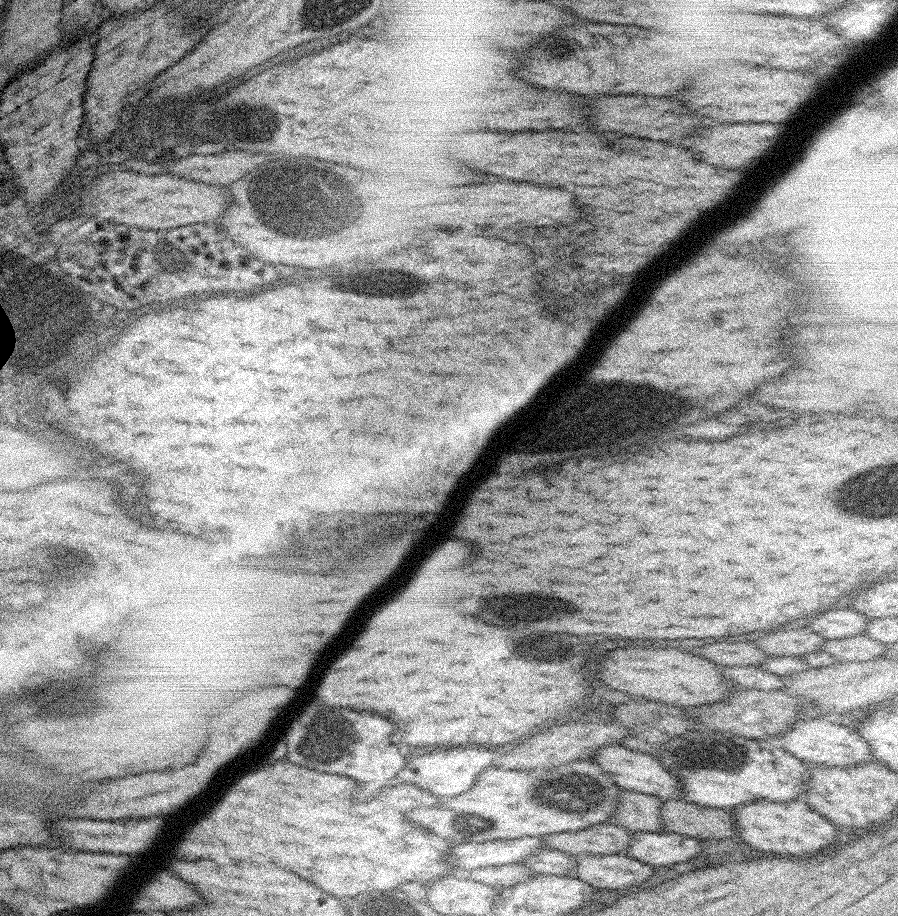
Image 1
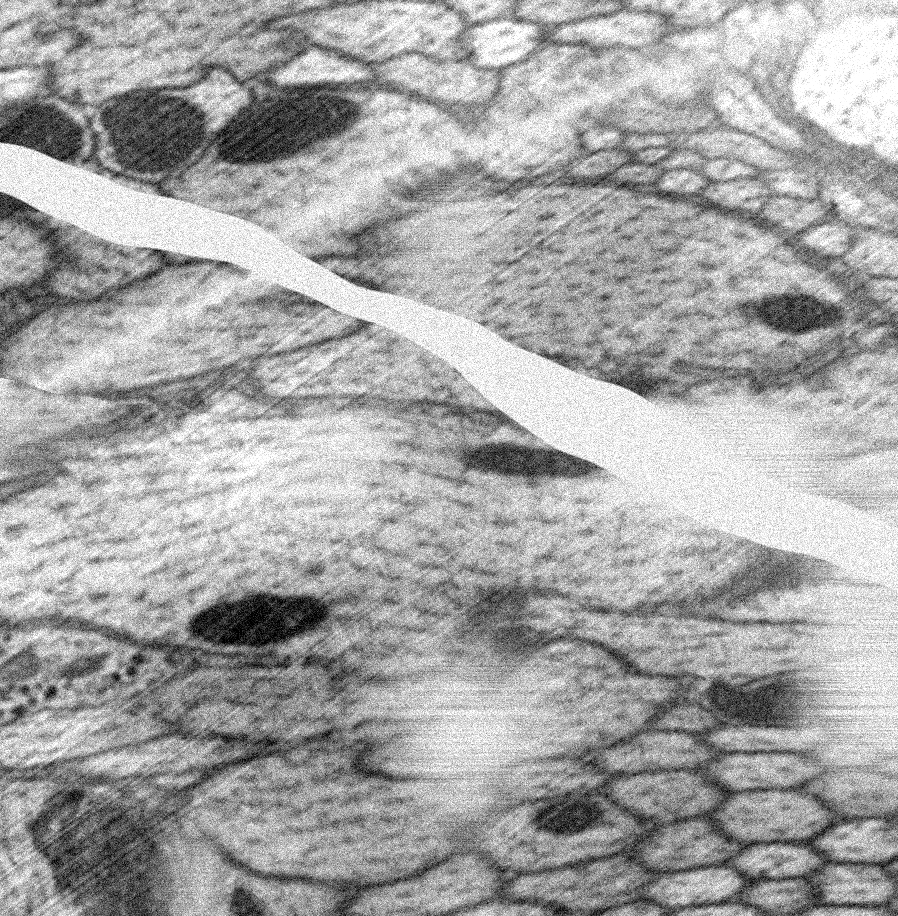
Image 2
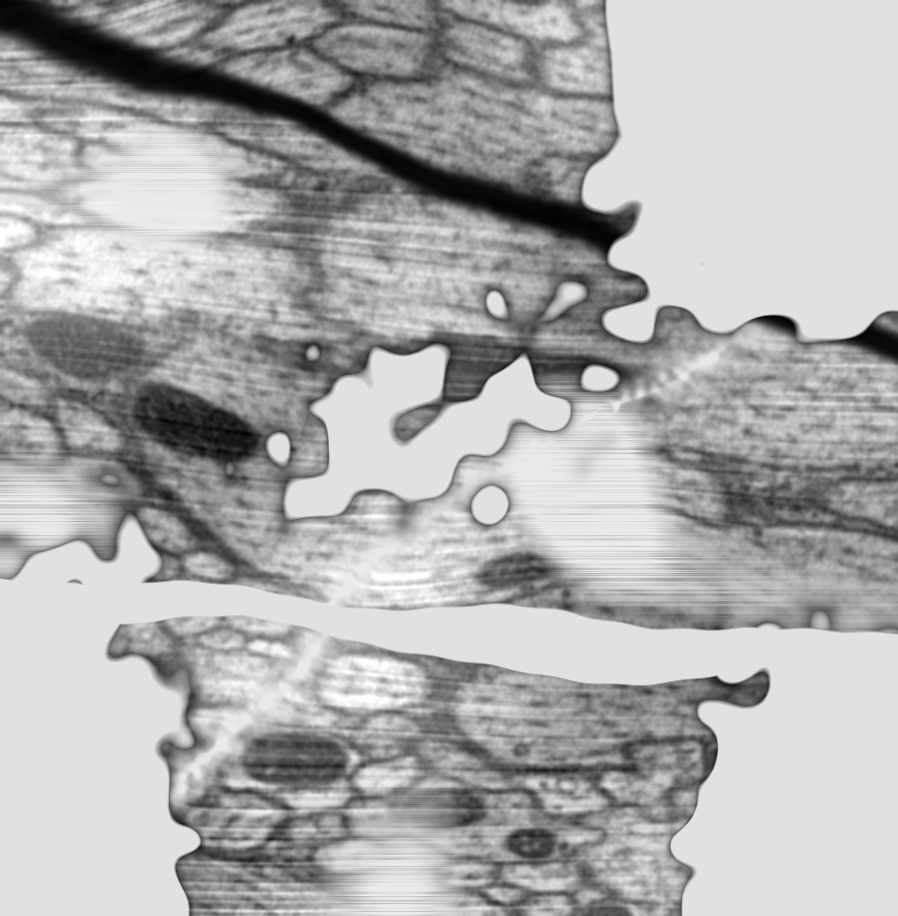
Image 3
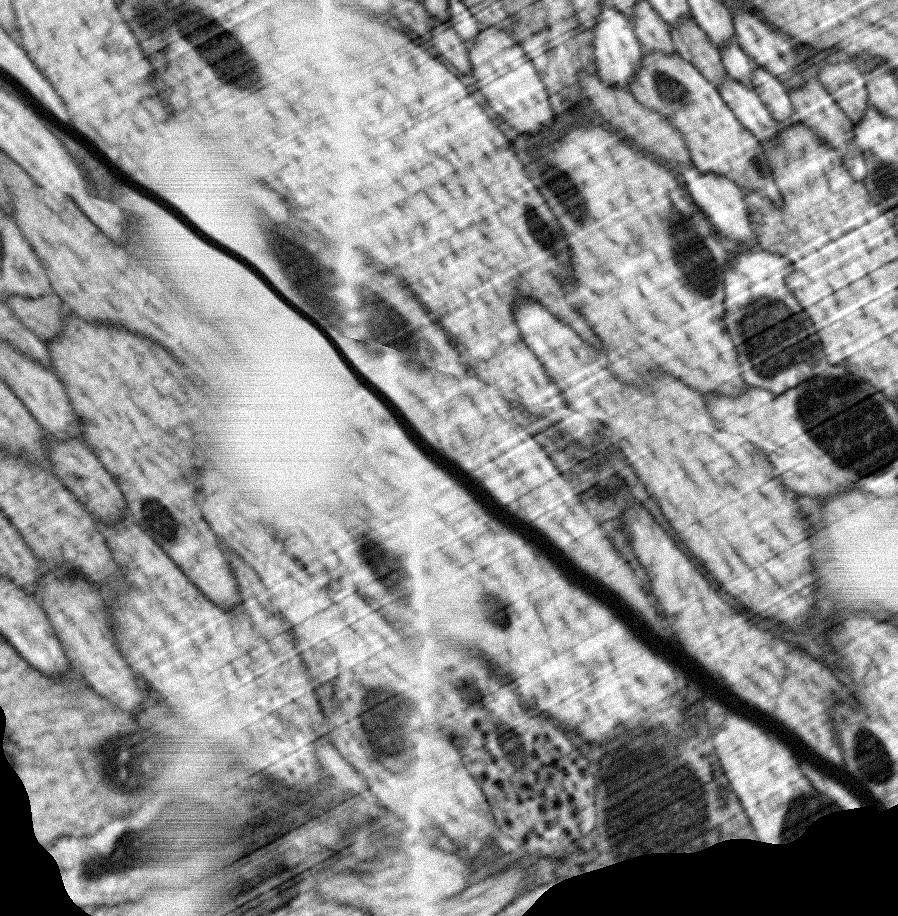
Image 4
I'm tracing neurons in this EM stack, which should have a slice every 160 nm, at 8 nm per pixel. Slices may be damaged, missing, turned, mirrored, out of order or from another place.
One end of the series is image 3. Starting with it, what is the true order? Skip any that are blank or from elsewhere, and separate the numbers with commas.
3, 1, 4, 2

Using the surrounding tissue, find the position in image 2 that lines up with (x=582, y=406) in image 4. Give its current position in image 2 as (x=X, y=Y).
(x=194, y=356)

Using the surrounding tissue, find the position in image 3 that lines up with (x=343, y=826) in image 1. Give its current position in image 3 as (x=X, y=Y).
(x=640, y=841)

